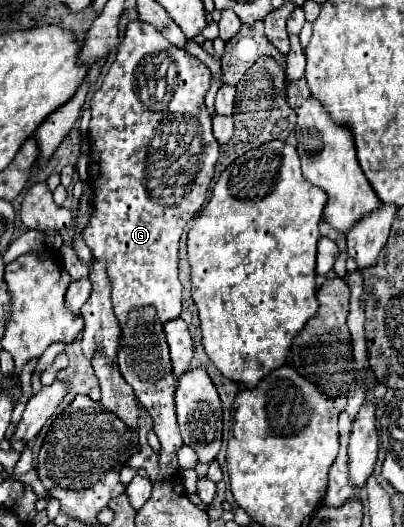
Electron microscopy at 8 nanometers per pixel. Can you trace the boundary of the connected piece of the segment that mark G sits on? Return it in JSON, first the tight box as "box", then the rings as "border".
{"box":[84,20,220,324],"border":[[[134,20],[128,24],[126,36],[118,44],[116,60],[90,102],[88,184],[94,188],[96,200],[90,224],[84,230],[84,240],[96,260],[108,262],[112,304],[120,324],[132,308],[142,308],[146,304],[156,306],[158,318],[164,324],[180,316],[182,286],[178,280],[178,242],[186,224],[206,200],[220,154],[218,142],[212,136],[212,118],[204,104],[208,86],[210,70],[198,58],[172,46],[156,26]]]}

